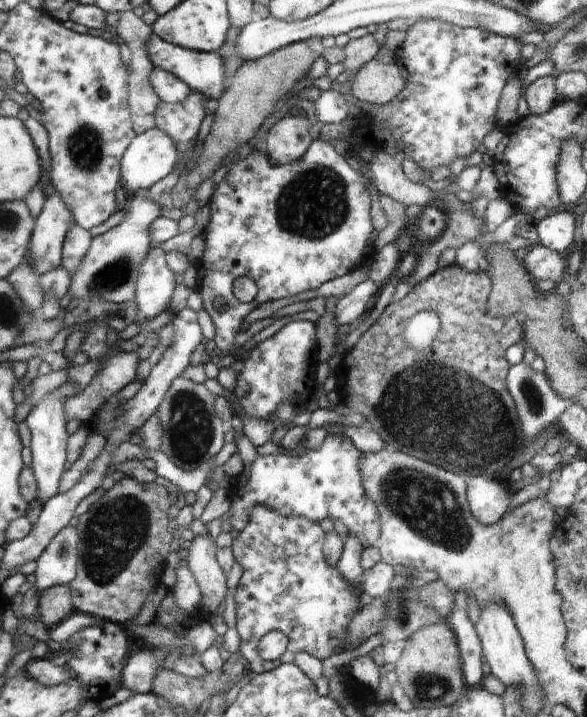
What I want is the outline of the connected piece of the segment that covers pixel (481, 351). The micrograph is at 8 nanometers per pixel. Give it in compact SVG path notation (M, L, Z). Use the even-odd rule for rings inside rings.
M455 263L439 268L425 280L416 283L398 304L394 300L388 304L386 316L410 316L416 312L416 304L420 304L424 310L430 308L436 312L440 322L436 340L429 345L428 352L414 352L402 335L394 334L393 338L386 338L382 326L369 327L346 352L337 371L337 391L343 409L362 414L394 451L405 452L437 467L484 478L495 478L507 469L508 463L527 446L522 426L519 426L516 404L506 386L506 376L512 368L512 364L506 360L506 350L523 341L524 330L515 316L488 316L486 302L490 290L488 272L484 269L470 272Z

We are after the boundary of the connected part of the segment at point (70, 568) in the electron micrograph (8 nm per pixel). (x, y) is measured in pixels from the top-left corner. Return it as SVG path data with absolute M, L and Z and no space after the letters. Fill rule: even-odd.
M72 525L64 527L37 558L36 588L41 592L53 586L67 586L76 578L78 562L78 530Z

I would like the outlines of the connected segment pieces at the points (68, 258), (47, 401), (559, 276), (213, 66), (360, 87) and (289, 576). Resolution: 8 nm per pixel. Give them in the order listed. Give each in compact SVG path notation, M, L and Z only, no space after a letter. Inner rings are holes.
M72 224L65 236L62 253L62 266L66 268L68 274L74 274L81 264L81 259L84 258L91 240L93 239L89 230L82 226Z
M54 391L46 392L40 398L38 405L31 408L25 418L31 436L29 447L32 462L30 466L36 477L36 488L38 488L38 498L36 500L42 505L53 496L58 495L59 482L65 471L66 448L69 439L64 422L64 399L58 398L54 393Z
M538 244L528 249L528 254L522 262L533 278L550 280L558 285L566 275L568 259Z
M154 32L150 34L150 38L146 42L146 52L148 52L148 58L155 67L172 73L184 84L187 84L191 90L200 92L200 94L204 94L209 98L219 99L224 91L224 86L228 83L224 78L224 60L219 52L200 52L182 48L162 40Z
M376 59L364 64L352 82L352 94L358 100L383 108L402 90L404 78L400 76L398 65L384 64Z
M256 504L250 514L248 524L233 540L232 552L236 563L242 567L242 576L236 586L235 626L240 637L240 652L250 663L251 670L257 675L270 672L279 664L294 664L298 652L306 652L323 661L334 654L348 650L348 624L352 616L368 601L362 586L352 586L338 572L337 566L328 564L323 556L325 532L320 524L310 522L304 516L280 516L272 508ZM268 632L282 632L288 638L286 652L277 657L260 655L258 643Z

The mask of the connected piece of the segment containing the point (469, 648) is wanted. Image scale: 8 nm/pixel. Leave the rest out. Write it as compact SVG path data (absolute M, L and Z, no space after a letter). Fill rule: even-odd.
M457 592L455 595L454 610L446 621L456 635L466 687L478 688L486 676L481 642L475 625L468 618L466 592Z

